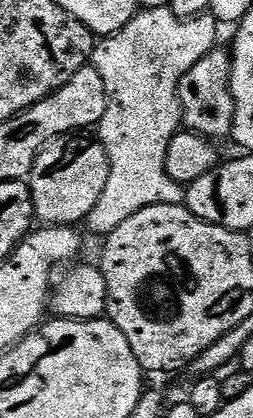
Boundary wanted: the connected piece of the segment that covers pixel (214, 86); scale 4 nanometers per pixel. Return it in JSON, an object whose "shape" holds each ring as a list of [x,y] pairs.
{"shape":[[[217,47],[211,49],[186,75],[182,75],[180,84],[180,115],[185,130],[193,133],[201,133],[217,143],[222,139],[231,138],[234,127],[234,95],[230,87],[230,75],[232,74],[232,54],[227,48]]]}

